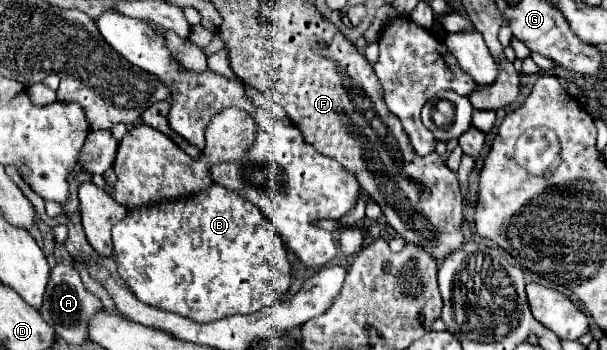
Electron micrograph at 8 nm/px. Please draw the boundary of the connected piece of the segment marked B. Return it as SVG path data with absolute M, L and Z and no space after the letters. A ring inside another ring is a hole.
M212 184L208 190L188 198L128 210L124 220L114 224L112 242L120 278L144 304L176 312L196 322L258 312L276 304L292 282L288 252L284 250L280 232L272 228L272 220L264 220L264 214L254 204L248 204L228 188L220 188L220 184Z

